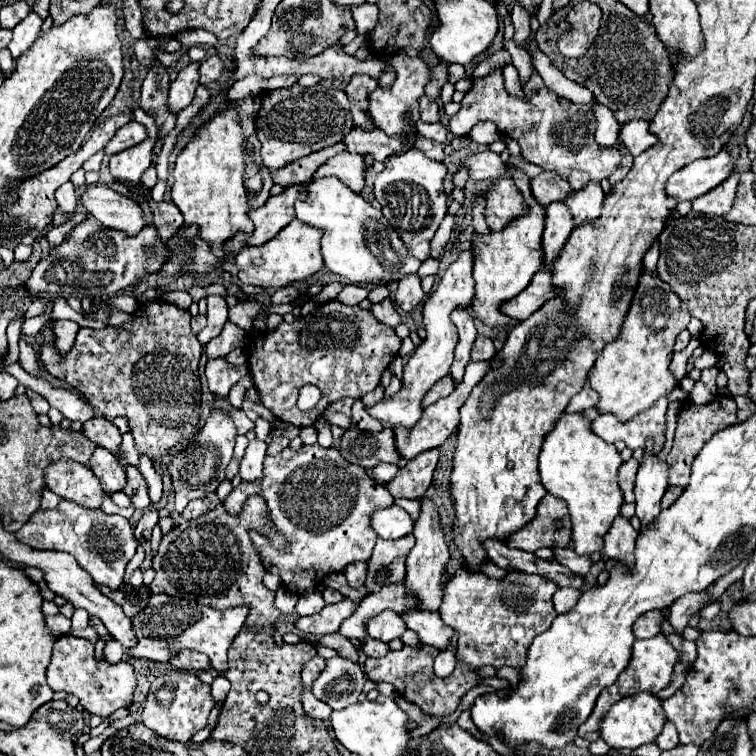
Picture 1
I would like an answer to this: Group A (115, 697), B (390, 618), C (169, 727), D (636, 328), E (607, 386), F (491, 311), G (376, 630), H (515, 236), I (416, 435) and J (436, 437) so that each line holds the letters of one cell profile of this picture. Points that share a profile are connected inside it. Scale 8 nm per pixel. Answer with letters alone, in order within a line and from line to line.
A
B G
C
D E
F H
I J

